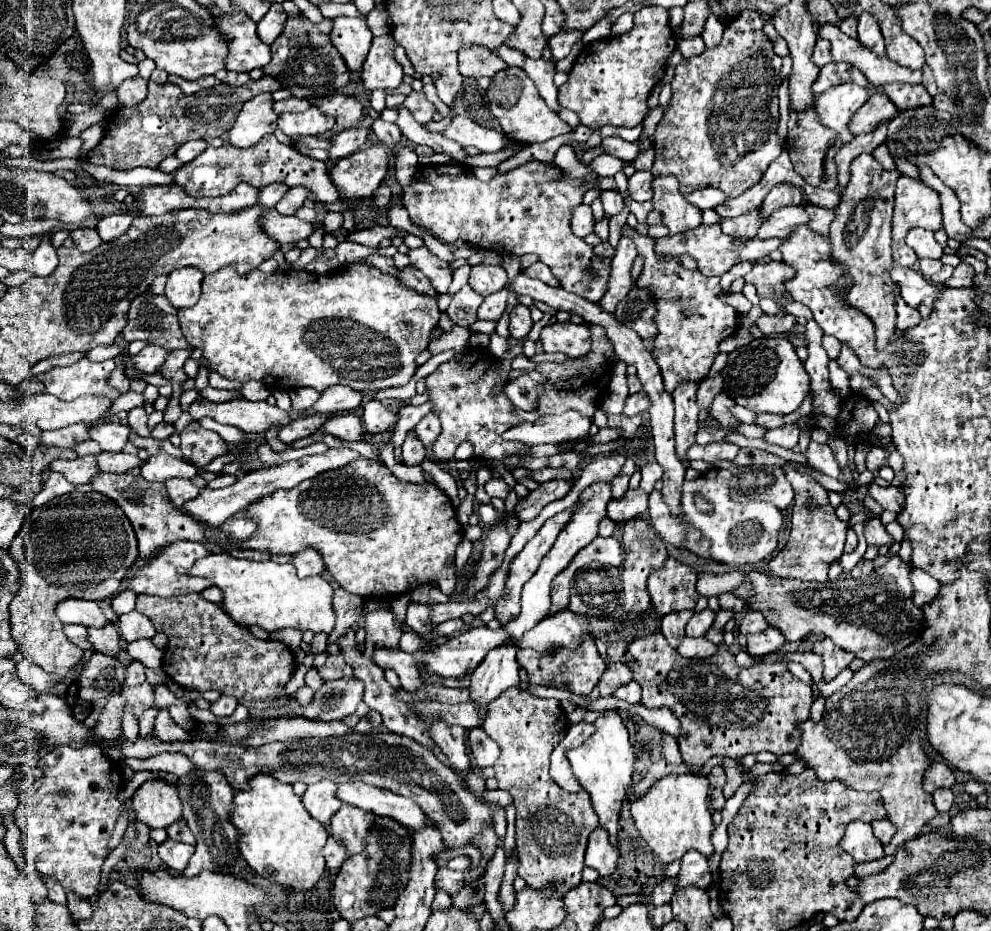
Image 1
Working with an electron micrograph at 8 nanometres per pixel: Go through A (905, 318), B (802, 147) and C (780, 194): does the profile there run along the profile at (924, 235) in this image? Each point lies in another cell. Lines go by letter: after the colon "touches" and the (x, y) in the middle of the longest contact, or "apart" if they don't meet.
A: apart
B: apart
C: apart

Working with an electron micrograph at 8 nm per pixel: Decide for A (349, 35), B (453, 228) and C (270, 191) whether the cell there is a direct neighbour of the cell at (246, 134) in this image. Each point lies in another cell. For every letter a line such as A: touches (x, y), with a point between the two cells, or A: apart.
A: apart
B: apart
C: apart

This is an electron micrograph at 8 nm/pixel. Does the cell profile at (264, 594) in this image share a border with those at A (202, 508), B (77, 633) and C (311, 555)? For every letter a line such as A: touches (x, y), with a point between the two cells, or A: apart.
A: apart
B: apart
C: touches (300, 576)

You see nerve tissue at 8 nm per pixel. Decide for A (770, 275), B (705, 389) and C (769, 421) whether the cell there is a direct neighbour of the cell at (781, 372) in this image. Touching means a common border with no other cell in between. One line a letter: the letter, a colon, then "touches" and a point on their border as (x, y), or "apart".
A: apart
B: touches (722, 381)
C: touches (769, 412)

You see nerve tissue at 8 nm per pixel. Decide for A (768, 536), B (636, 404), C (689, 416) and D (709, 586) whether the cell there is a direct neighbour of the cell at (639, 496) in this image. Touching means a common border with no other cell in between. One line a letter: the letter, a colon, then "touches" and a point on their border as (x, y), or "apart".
A: touches (648, 504)
B: apart
C: apart
D: apart

